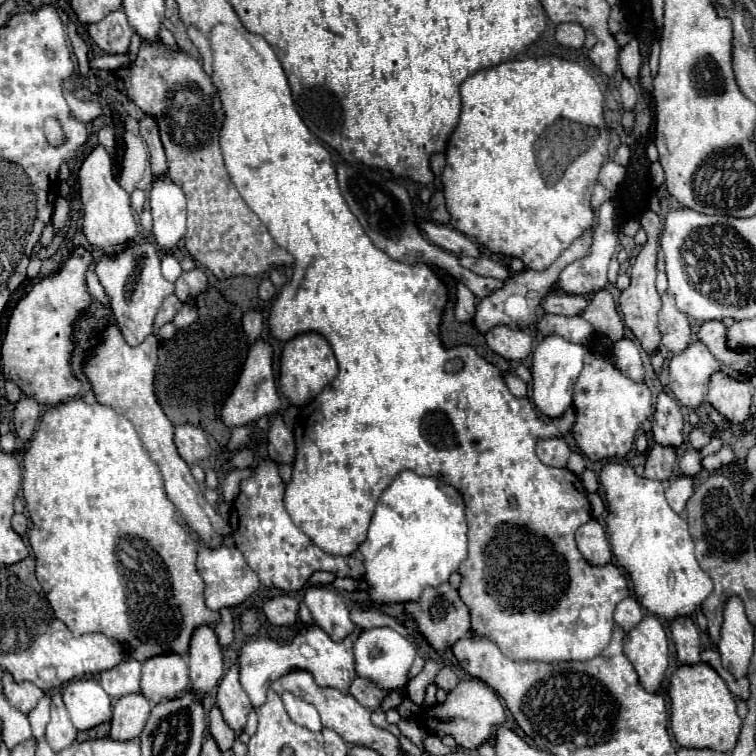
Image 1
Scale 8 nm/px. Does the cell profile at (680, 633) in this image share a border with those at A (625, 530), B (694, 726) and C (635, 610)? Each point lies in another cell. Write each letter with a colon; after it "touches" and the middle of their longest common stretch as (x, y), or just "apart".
A: touches (679, 616)
B: touches (689, 663)
C: apart

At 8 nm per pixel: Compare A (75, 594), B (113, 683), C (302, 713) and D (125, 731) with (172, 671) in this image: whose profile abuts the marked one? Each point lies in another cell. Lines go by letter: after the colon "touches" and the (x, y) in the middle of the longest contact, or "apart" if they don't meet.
A: touches (163, 653)
B: touches (140, 676)
C: apart
D: touches (146, 697)

